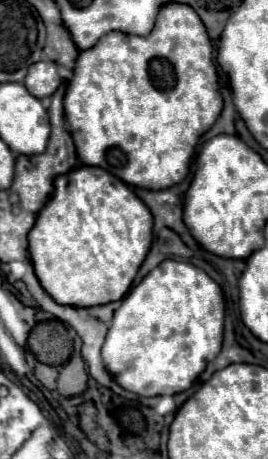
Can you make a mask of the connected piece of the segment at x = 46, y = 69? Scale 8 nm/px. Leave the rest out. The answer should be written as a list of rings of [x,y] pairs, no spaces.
[[[51,60],[37,62],[29,66],[29,72],[25,76],[25,88],[35,94],[35,98],[45,98],[51,96],[61,84],[57,64]]]

